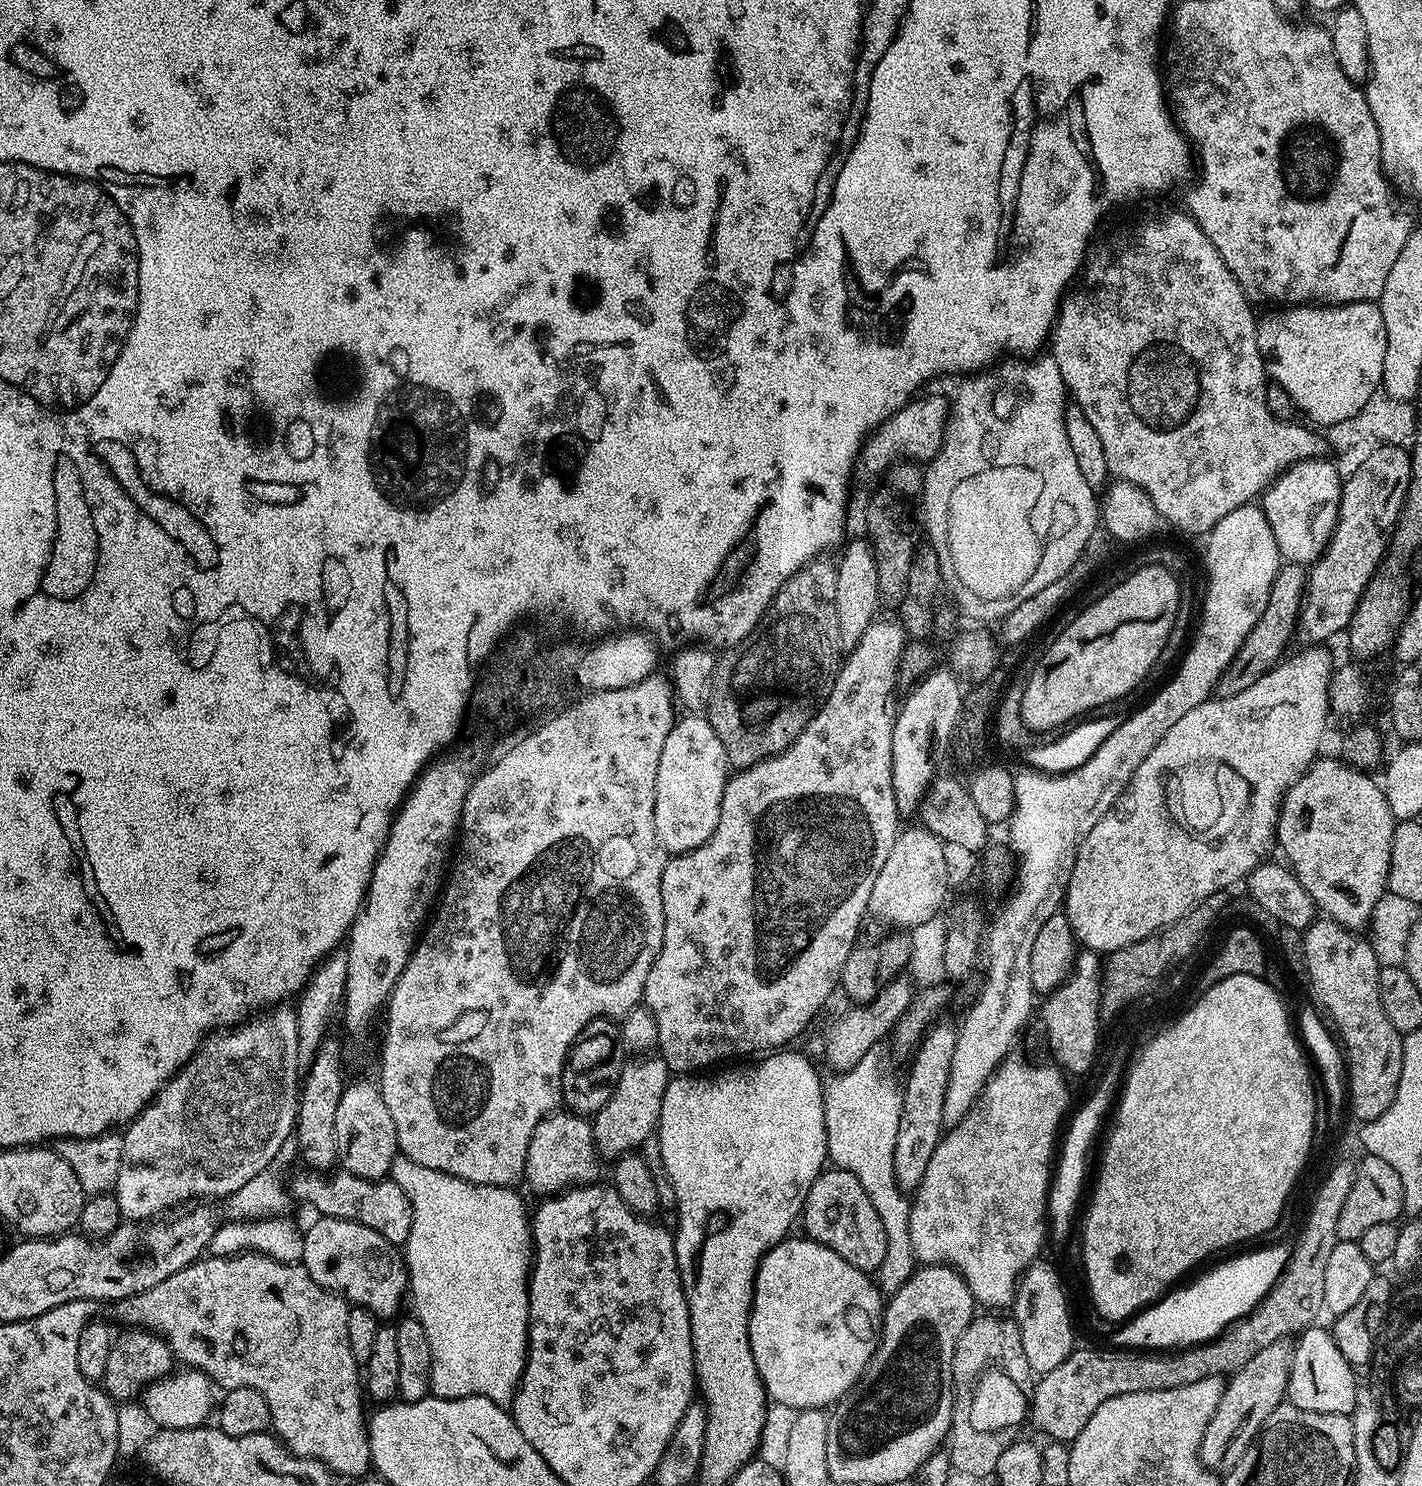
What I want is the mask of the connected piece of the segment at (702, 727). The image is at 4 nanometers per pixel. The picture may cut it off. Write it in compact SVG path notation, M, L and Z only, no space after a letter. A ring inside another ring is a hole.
M692 712L679 717L662 746L658 762L658 777L655 782L654 824L665 851L672 854L689 852L706 842L714 832L721 816L722 794L730 775L730 765L725 744L705 715Z

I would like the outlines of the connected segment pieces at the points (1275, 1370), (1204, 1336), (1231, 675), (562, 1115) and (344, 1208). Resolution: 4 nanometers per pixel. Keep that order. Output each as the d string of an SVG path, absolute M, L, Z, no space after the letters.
M1283 1338L1270 1342L1246 1366L1227 1377L1224 1393L1202 1434L1200 1462L1209 1470L1232 1468L1246 1454L1250 1442L1274 1409L1280 1407L1288 1389L1288 1370L1292 1365L1293 1341Z
M1286 1243L1272 1244L1257 1252L1244 1252L1225 1264L1209 1270L1185 1288L1176 1286L1159 1300L1140 1309L1135 1316L1123 1321L1113 1334L1111 1343L1137 1350L1179 1350L1213 1340L1227 1324L1244 1316L1272 1289L1288 1261L1290 1248Z
M1281 563L1272 583L1266 610L1262 610L1262 618L1258 618L1254 630L1246 634L1246 642L1242 642L1238 654L1234 654L1234 658L1216 683L1214 692L1217 697L1233 696L1246 690L1246 686L1253 684L1263 672L1269 672L1273 666L1280 663L1285 655L1284 647L1294 636L1296 621L1300 615L1300 601L1304 599L1305 583L1305 565Z
M557 1110L544 1116L530 1134L523 1179L534 1191L544 1192L540 1194L559 1194L577 1184L599 1181L600 1163L591 1119L571 1110Z
M303 1170L290 1180L290 1192L293 1197L305 1200L317 1208L320 1216L345 1216L348 1220L362 1222L372 1230L378 1230L394 1245L403 1245L410 1234L412 1225L412 1203L408 1196L390 1178L382 1180L367 1180L343 1170L336 1170L328 1174L321 1174L316 1170Z

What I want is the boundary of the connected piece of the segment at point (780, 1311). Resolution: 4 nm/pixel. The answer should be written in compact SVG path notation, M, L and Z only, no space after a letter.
M785 1238L779 1244L773 1245L764 1257L760 1259L760 1268L756 1272L756 1283L752 1290L752 1312L748 1315L748 1333L750 1334L750 1350L754 1354L754 1366L758 1366L760 1380L764 1384L764 1391L773 1401L785 1404L791 1410L803 1410L806 1408L827 1409L835 1405L840 1397L846 1395L856 1384L856 1379L864 1373L864 1367L870 1362L870 1358L876 1349L878 1339L878 1325L884 1319L885 1301L882 1299L882 1293L874 1283L873 1277L861 1268L850 1266L834 1250L822 1246L816 1240L801 1238L801 1240L792 1240Z

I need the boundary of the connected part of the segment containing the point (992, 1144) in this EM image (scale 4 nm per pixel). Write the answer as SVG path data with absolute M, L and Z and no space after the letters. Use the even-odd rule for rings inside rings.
M1009 1054L1001 1060L1000 1067L993 1072L988 1083L984 1085L984 1091L972 1105L972 1109L963 1116L959 1124L949 1127L941 1135L938 1146L926 1166L926 1174L910 1200L912 1206L909 1224L910 1246L914 1250L917 1261L921 1265L947 1264L948 1267L956 1269L971 1290L973 1301L977 1305L989 1304L992 1307L989 1309L992 1310L1003 1309L1000 1308L1003 1304L1004 1307L1011 1305L1013 1298L1016 1297L1016 1286L1024 1274L1024 1269L1041 1255L1040 1247L1044 1244L1044 1236L1046 1240L1048 1189L1054 1175L1054 1153L1058 1148L1058 1137L1061 1135L1062 1125L1070 1112L1070 1107L1068 1108L1069 1077L1055 1063L1031 1064L1030 1061L1016 1055Z

